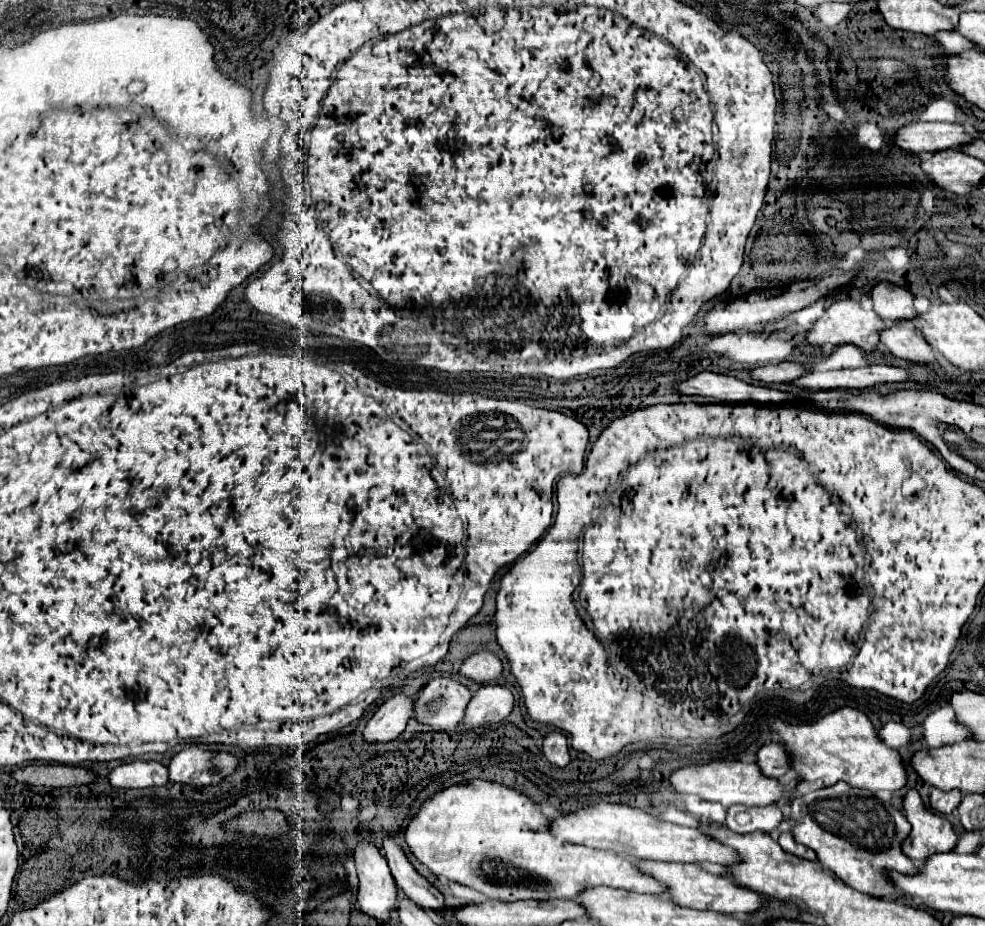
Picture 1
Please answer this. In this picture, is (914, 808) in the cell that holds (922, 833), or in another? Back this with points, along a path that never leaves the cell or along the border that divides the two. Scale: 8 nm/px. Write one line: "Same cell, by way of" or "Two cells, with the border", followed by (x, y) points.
Same cell, by way of (919, 829)

